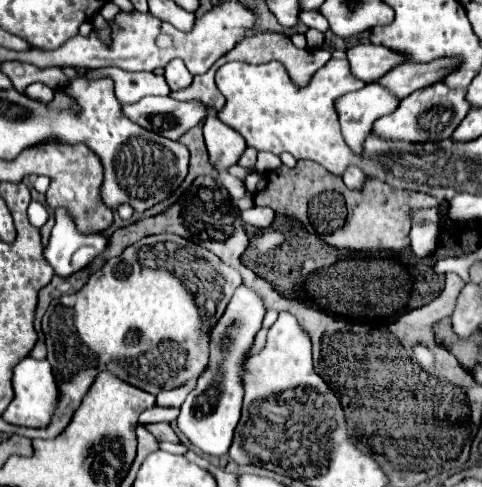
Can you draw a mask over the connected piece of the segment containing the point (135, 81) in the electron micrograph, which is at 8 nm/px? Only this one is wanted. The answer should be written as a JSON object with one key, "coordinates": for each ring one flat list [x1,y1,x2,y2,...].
{"coordinates":[[99,68,90,69,84,79,96,79,100,76,110,76,116,84,116,98,126,102,136,102,144,96,168,96,170,88,166,84,164,76,158,76,154,72,128,72,122,68]]}

